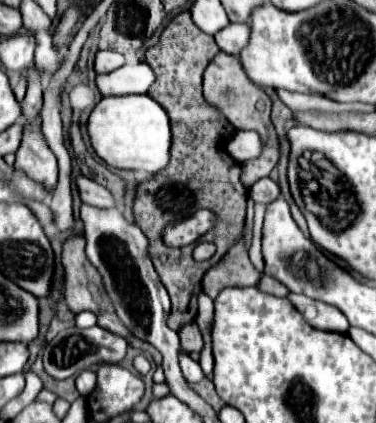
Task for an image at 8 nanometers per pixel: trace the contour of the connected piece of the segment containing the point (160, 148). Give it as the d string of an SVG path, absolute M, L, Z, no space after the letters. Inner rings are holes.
M149 94L105 96L89 116L89 136L95 152L113 168L161 172L171 160L171 122Z

